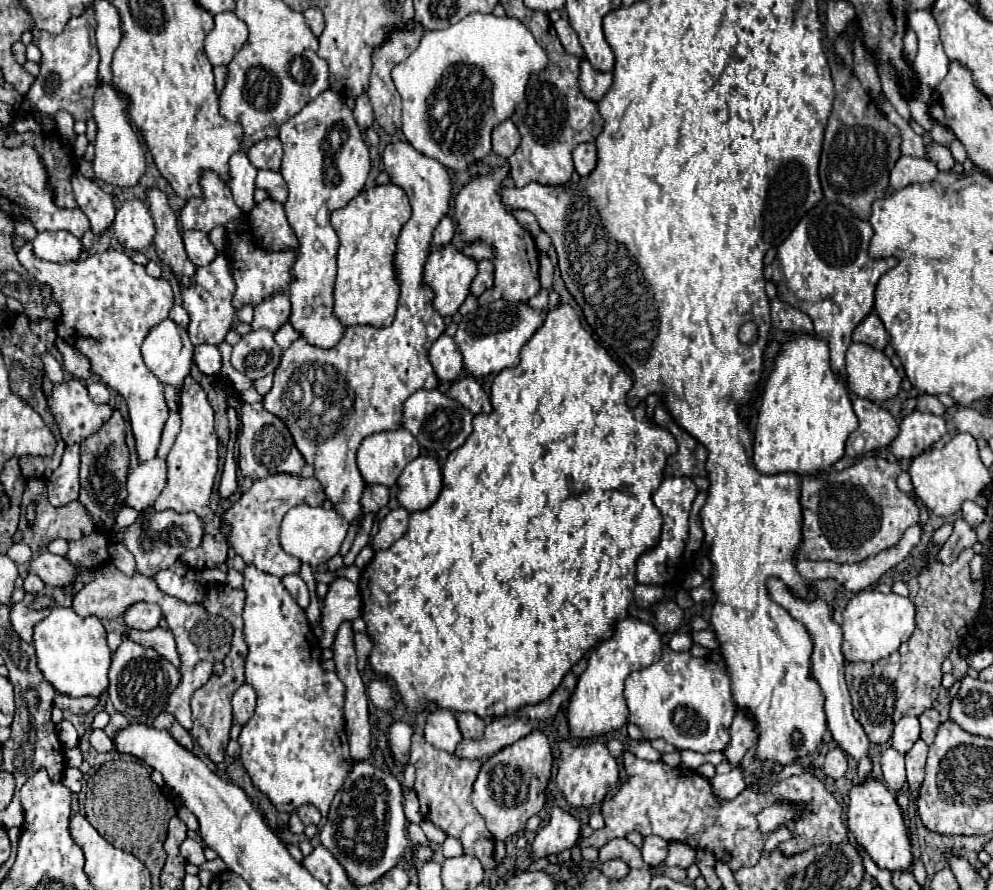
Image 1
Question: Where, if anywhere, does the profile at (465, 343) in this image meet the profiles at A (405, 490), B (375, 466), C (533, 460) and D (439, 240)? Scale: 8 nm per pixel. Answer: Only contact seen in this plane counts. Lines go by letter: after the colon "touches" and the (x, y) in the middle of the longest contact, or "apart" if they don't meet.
A: apart
B: apart
C: touches (527, 341)
D: apart

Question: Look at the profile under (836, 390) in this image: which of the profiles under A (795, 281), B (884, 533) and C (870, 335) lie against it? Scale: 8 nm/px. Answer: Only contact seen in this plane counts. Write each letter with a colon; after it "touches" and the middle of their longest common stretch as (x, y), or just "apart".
A: touches (829, 356)
B: touches (815, 473)
C: apart

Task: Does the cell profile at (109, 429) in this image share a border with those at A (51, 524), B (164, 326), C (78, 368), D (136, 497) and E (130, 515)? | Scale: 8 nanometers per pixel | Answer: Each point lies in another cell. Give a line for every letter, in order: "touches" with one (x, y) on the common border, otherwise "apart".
A: touches (87, 512)
B: apart
C: apart
D: touches (126, 489)
E: touches (115, 517)

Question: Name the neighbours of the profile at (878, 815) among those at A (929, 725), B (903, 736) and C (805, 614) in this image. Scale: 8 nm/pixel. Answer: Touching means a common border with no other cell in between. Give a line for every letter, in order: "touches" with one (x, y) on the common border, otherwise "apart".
A: apart
B: apart
C: touches (862, 780)

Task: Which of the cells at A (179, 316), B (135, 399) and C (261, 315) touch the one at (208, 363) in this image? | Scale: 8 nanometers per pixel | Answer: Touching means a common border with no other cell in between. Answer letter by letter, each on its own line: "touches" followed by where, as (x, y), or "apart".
A: apart
B: apart
C: apart

